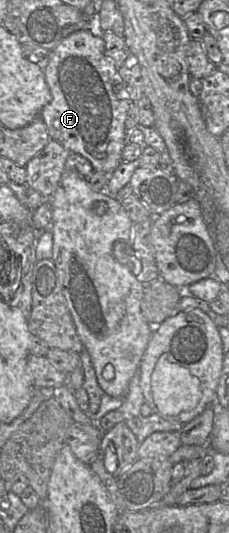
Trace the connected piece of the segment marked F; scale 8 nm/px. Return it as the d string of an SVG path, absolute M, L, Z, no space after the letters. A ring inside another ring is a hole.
M89 30L75 31L63 37L56 45L56 47L51 50L50 60L48 65L44 69L44 74L47 85L52 95L52 99L48 104L46 104L42 108L40 117L46 125L50 138L58 141L63 147L65 147L70 152L78 153L88 159L96 172L102 172L105 174L112 173L122 162L122 151L126 143L128 143L126 138L125 121L131 100L120 99L113 91L112 80L114 79L114 76L118 74L118 72L114 61L105 55L105 42L103 38L93 35Z

